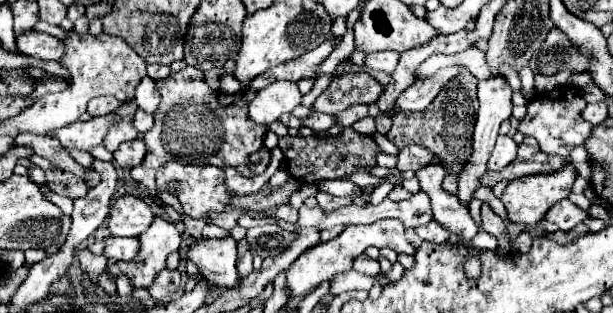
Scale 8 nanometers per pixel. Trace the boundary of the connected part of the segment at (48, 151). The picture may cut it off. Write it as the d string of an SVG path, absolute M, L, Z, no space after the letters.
M26 133L26 135L18 135L16 137L16 145L28 145L28 147L32 147L40 157L48 159L56 167L62 167L62 169L78 175L80 179L86 179L90 175L90 169L84 169L80 163L76 163L68 155L68 151L60 145L60 141L54 139L54 137L48 137L48 135L42 137L42 135L30 135L30 133Z

